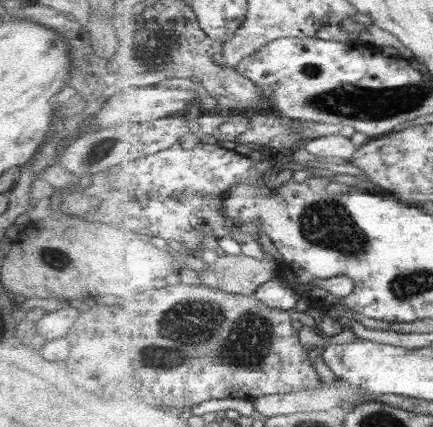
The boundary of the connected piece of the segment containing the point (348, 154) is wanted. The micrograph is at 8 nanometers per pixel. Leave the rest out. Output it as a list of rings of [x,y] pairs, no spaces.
[[[327,135],[306,141],[301,147],[313,154],[315,158],[330,160],[335,158],[353,158],[358,149],[349,137]]]

